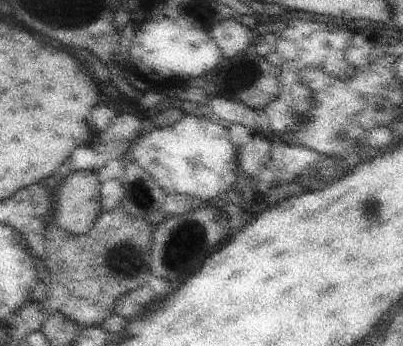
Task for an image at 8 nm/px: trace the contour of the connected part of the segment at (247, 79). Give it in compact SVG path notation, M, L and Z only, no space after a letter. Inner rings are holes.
M248 49L239 56L235 55L229 60L223 60L217 66L217 92L219 97L239 101L255 110L262 110L278 93L278 78L278 68L275 65Z

